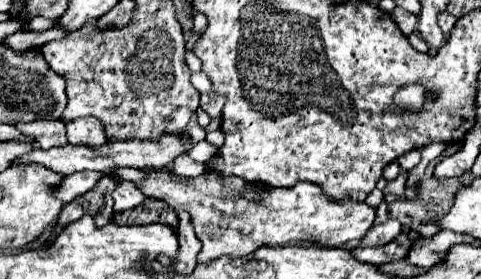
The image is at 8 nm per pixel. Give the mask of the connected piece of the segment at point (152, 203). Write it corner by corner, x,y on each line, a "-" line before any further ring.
148,197
146,203
126,211
126,213
116,213
114,223
124,223
124,225
148,225
148,223
164,223
164,225
174,225
178,227
178,215
168,203
160,199

